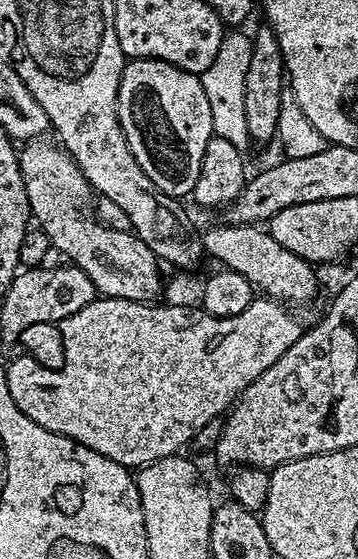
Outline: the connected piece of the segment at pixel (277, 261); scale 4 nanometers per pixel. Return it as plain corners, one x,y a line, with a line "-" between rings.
232,224
229,226
221,226
222,228
210,228
207,232
201,233
202,246
207,257
215,256
225,267
236,270
236,274
244,274
244,278
248,278
248,282
254,285
255,289
262,288
267,297
283,302
291,302
290,300
306,300
309,296
314,296
318,292
318,280
314,277
311,261
300,258
296,254
292,254
292,250
284,250
284,246
280,246
280,242
276,242
276,238
272,238
269,231
263,230
258,226
248,224

